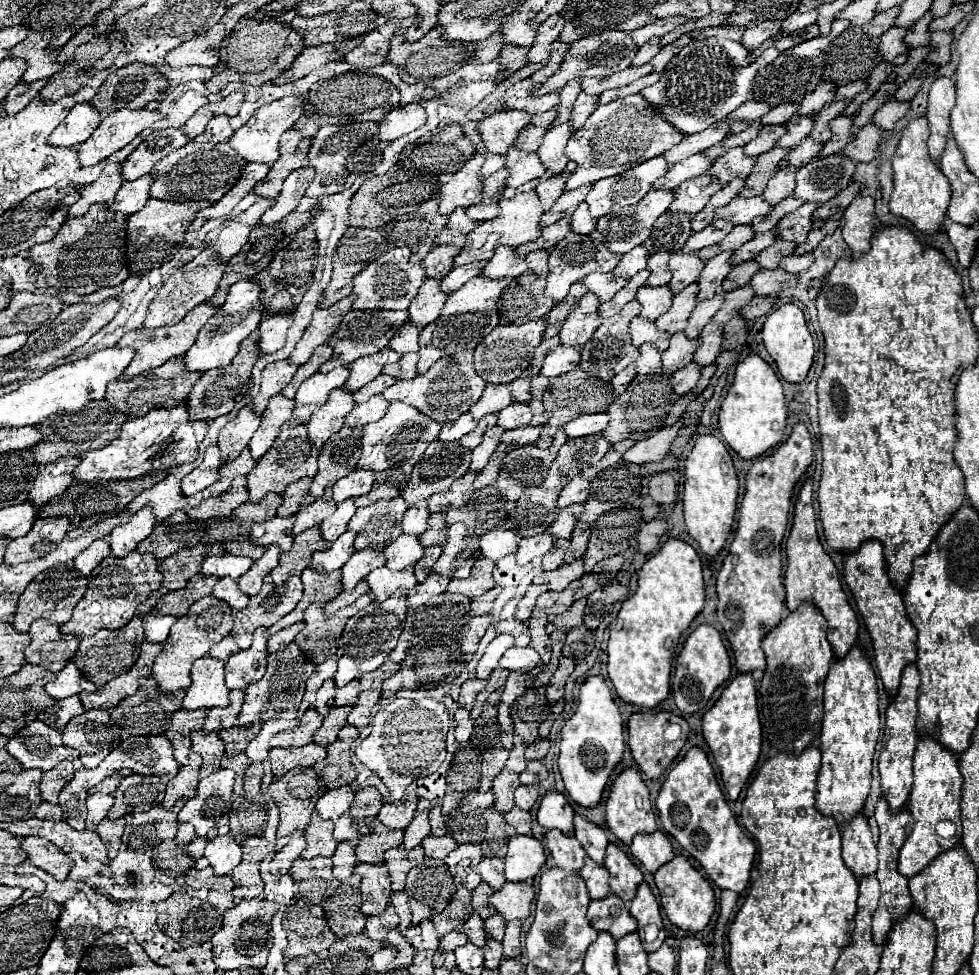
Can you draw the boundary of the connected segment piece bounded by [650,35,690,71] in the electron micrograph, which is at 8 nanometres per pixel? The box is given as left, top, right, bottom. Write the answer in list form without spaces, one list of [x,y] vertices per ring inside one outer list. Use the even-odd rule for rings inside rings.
[[[684,35],[684,37],[680,37],[678,41],[674,41],[674,43],[670,43],[670,45],[666,45],[650,63],[652,63],[652,67],[654,67],[654,71],[662,71],[668,63],[670,63],[670,59],[680,51],[680,47],[688,41],[690,37],[688,35]]]

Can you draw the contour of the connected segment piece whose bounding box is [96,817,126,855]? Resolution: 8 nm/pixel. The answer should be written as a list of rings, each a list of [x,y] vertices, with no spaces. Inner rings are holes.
[[[120,817],[120,819],[116,819],[116,821],[110,821],[110,819],[102,819],[100,823],[98,823],[98,835],[102,837],[102,841],[104,841],[104,845],[108,847],[108,855],[110,853],[116,853],[118,851],[118,847],[120,847],[120,837],[122,837],[122,833],[124,833],[124,817]]]

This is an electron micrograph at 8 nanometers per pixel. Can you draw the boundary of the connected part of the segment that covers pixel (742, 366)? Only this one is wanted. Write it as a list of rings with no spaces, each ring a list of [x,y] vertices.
[[[752,353],[738,363],[734,383],[724,397],[718,417],[720,417],[720,431],[726,443],[742,459],[754,459],[784,439],[788,407],[784,401],[782,385],[774,369],[760,355]]]

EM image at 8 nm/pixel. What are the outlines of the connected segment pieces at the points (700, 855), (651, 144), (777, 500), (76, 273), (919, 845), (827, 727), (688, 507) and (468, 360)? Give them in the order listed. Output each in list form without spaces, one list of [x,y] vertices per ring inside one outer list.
[[[692,747],[668,773],[656,799],[656,809],[664,831],[704,867],[716,887],[730,889],[734,893],[742,893],[748,887],[756,845],[736,823],[730,807],[726,805],[724,793],[720,791],[716,773],[702,749]]]
[[[630,95],[608,105],[600,105],[586,125],[578,129],[566,145],[570,161],[578,163],[578,169],[568,177],[566,191],[572,191],[584,183],[594,183],[604,177],[614,177],[640,165],[652,157],[658,157],[678,145],[686,135],[680,133],[672,123],[664,119],[662,113],[652,109],[652,105],[642,95]]]
[[[798,423],[792,429],[792,435],[784,443],[784,447],[778,447],[770,457],[754,463],[746,477],[746,493],[740,507],[740,519],[738,529],[734,535],[734,541],[730,545],[730,553],[724,559],[724,565],[716,579],[716,593],[718,593],[718,621],[724,629],[724,635],[734,651],[736,667],[740,673],[752,673],[752,671],[764,671],[766,669],[766,657],[762,651],[762,639],[782,621],[784,617],[784,583],[782,583],[782,549],[780,543],[784,539],[786,527],[788,527],[788,511],[790,511],[790,499],[796,483],[806,473],[814,459],[814,449],[810,441],[808,429]]]
[[[92,205],[92,209],[86,215],[70,217],[52,241],[30,249],[30,259],[38,267],[36,285],[44,289],[56,289],[62,293],[70,291],[78,295],[88,295],[100,287],[120,285],[122,281],[126,281],[126,221],[128,215],[108,209],[108,205]]]
[[[922,737],[914,753],[914,785],[908,801],[908,809],[914,817],[914,827],[910,837],[900,849],[898,869],[904,877],[914,877],[930,865],[934,857],[952,849],[960,843],[962,825],[960,814],[960,787],[962,775],[958,769],[958,759],[952,751],[942,749],[934,739]]]
[[[854,647],[842,659],[834,659],[824,685],[824,719],[820,731],[822,767],[816,787],[816,809],[846,827],[852,817],[862,813],[872,781],[874,747],[880,733],[878,689],[874,669],[862,649]]]
[[[700,435],[692,453],[686,459],[686,483],[684,483],[684,519],[688,535],[698,543],[700,551],[708,557],[716,557],[732,531],[734,513],[738,503],[738,477],[728,453],[728,447],[714,435]]]
[[[456,349],[456,353],[440,357],[440,361],[436,361],[426,373],[420,373],[410,381],[396,381],[396,385],[388,387],[382,393],[382,397],[388,397],[388,401],[394,399],[412,405],[420,409],[424,415],[432,417],[434,421],[440,423],[454,421],[456,417],[466,413],[482,397],[482,391],[488,387],[488,381],[474,369],[474,351],[476,349]]]

